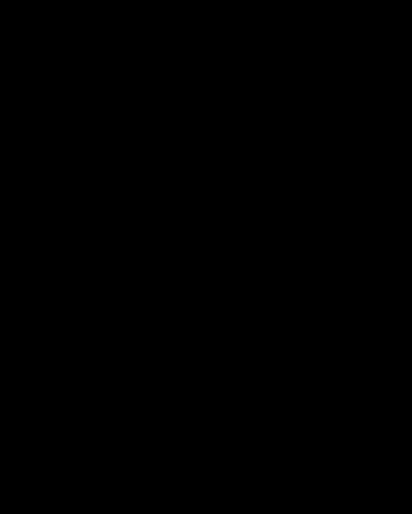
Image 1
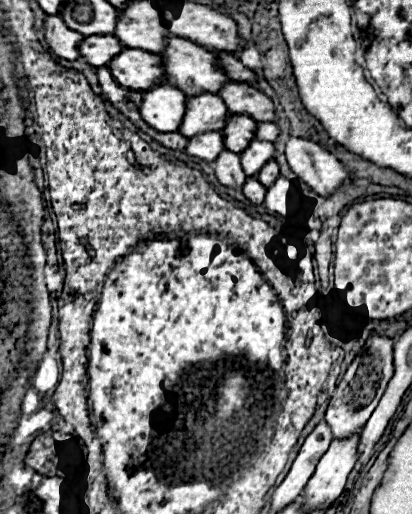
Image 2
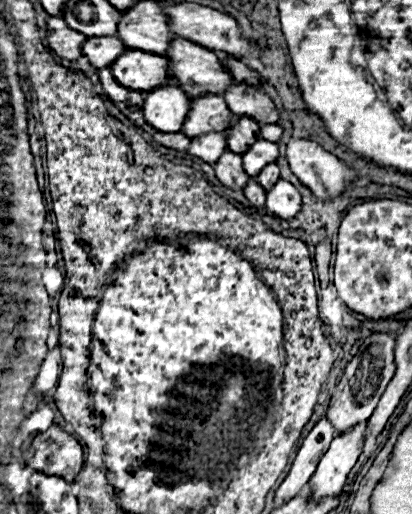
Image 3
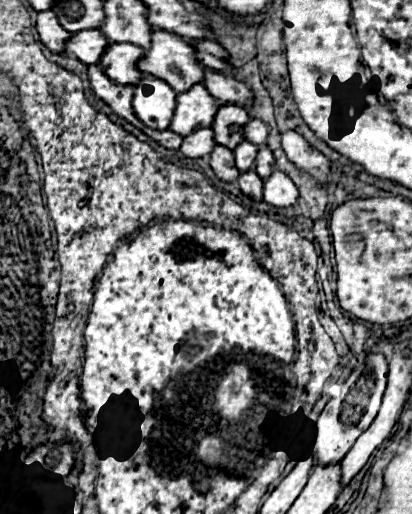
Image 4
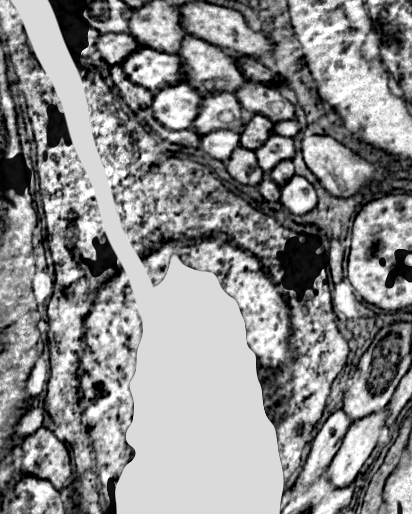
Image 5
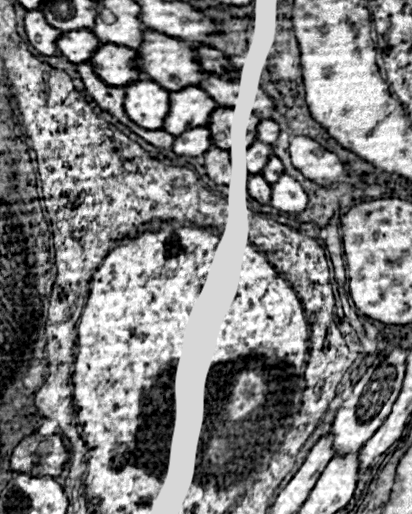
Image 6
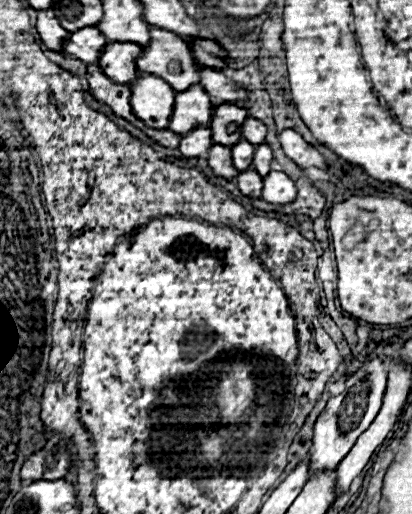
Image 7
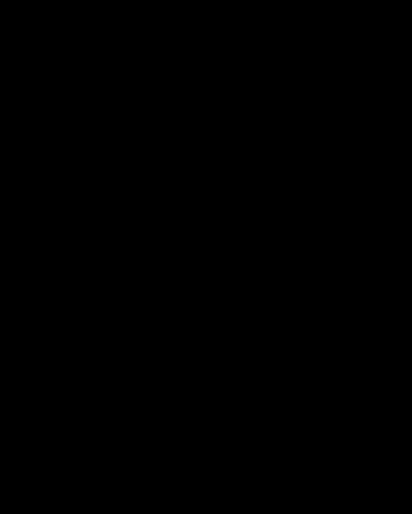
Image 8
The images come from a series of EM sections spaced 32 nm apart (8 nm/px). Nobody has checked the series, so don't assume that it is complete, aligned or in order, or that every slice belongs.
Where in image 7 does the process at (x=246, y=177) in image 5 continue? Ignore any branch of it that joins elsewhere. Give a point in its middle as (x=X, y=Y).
(x=220, y=159)

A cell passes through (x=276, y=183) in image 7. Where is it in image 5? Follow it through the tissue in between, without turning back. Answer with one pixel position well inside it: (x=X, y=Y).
(x=299, y=197)

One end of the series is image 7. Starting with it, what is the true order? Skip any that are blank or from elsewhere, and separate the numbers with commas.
7, 4, 6, 2, 3, 5

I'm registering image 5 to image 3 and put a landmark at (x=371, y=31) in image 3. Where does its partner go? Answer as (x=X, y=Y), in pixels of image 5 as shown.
(x=386, y=24)

